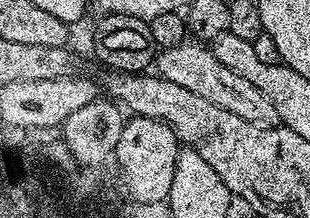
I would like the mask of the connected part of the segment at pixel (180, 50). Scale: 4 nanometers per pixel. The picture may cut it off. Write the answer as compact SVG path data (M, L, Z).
M184 42L172 49L162 50L154 57L153 68L160 76L169 82L177 82L177 86L185 86L185 90L193 90L193 94L201 94L213 106L221 106L221 110L229 110L229 114L237 114L237 118L245 118L245 122L253 122L262 128L274 128L279 124L277 110L273 110L273 102L252 86L245 82L233 70L227 69L211 52L210 47L199 42Z

